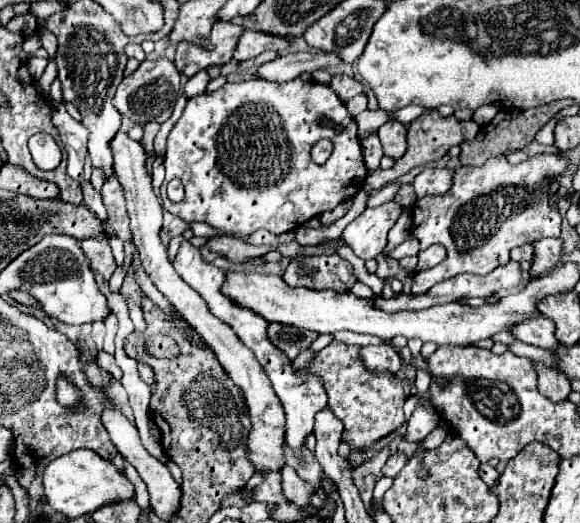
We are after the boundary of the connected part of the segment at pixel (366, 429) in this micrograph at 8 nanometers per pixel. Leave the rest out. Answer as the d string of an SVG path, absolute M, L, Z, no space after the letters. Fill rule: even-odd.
M331 341L325 349L321 349L315 355L313 363L303 371L315 373L323 379L325 391L329 395L329 407L335 413L335 417L341 419L345 425L341 439L357 449L369 447L373 441L389 435L405 421L403 381L397 375L367 371L359 359L359 347Z

